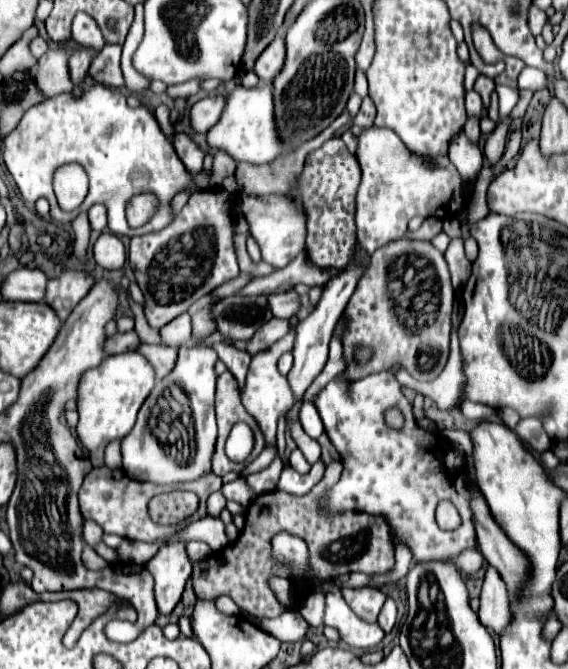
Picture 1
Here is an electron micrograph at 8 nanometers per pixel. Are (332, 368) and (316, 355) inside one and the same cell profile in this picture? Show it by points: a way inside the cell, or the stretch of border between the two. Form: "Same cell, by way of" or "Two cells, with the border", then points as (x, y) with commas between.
Two cells, with the border (303, 401), (308, 388), (326, 365), (329, 356), (329, 343), (333, 337)

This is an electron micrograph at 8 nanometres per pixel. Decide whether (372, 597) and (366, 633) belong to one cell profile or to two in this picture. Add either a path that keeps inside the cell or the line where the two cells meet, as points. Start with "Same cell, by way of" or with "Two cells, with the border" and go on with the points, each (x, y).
Two cells, with the border (338, 587), (348, 606), (362, 620), (377, 623)

